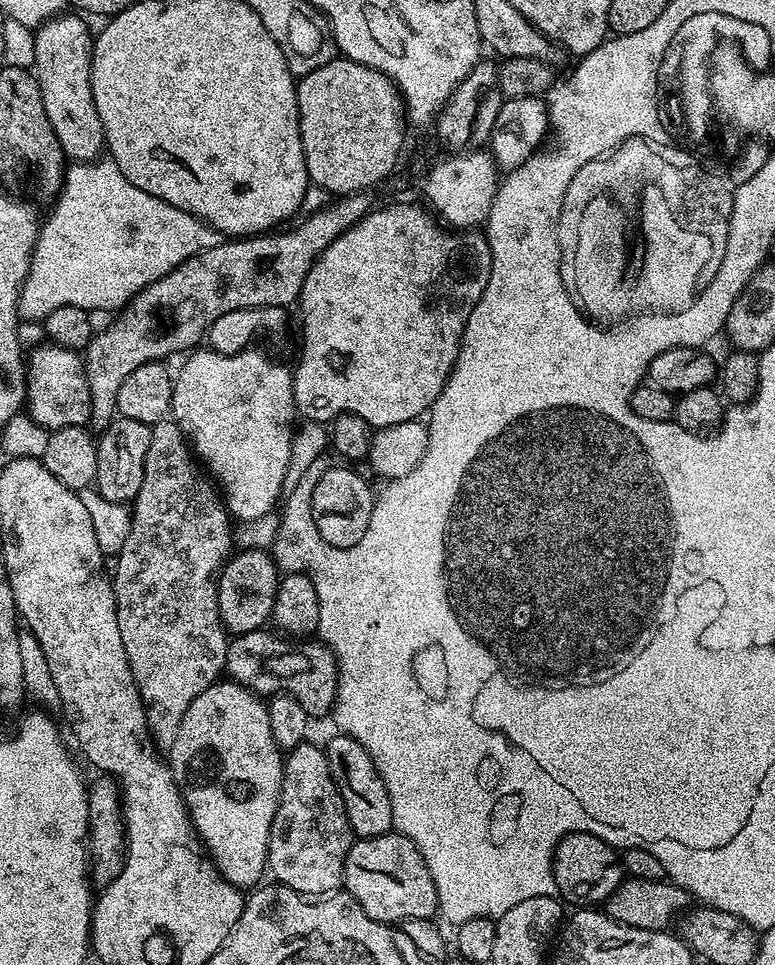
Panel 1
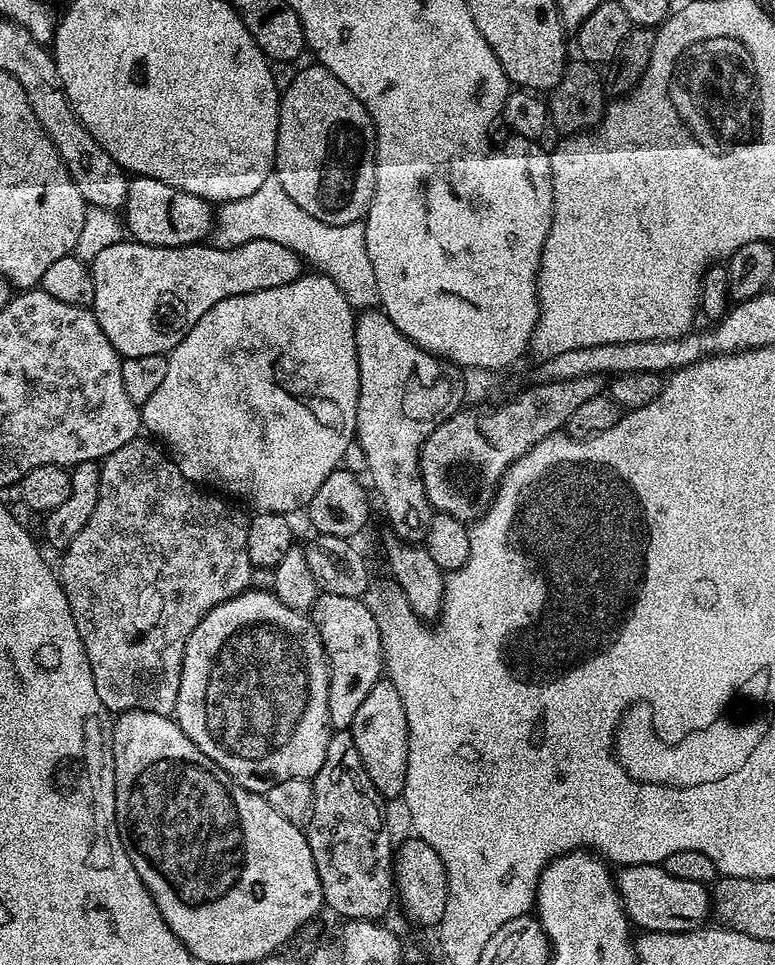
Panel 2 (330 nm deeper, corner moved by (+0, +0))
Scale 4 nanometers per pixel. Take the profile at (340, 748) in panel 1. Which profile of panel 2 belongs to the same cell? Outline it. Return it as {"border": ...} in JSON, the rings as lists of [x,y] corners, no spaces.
{"border":[[[381,678],[370,689],[362,706],[358,706],[358,714],[354,714],[350,731],[354,746],[358,746],[358,758],[362,758],[362,766],[366,766],[370,782],[374,782],[374,790],[378,790],[378,794],[385,801],[392,800],[395,796],[396,799],[403,797],[408,761],[408,727],[406,710],[402,706],[402,694],[398,694],[391,680]]]}

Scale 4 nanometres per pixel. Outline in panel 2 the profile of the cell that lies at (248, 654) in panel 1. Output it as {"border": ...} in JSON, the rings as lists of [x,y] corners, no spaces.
{"border":[[[320,592],[310,609],[310,619],[324,644],[332,677],[328,691],[328,717],[333,729],[351,729],[358,706],[381,680],[384,666],[384,647],[378,622],[363,599],[342,594]]]}

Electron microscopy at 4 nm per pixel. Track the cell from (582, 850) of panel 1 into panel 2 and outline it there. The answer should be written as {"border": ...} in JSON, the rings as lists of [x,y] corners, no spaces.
{"border":[[[626,864],[615,877],[624,913],[637,929],[640,927],[644,932],[689,932],[709,923],[712,912],[709,885],[674,878],[674,874],[658,864]]]}

